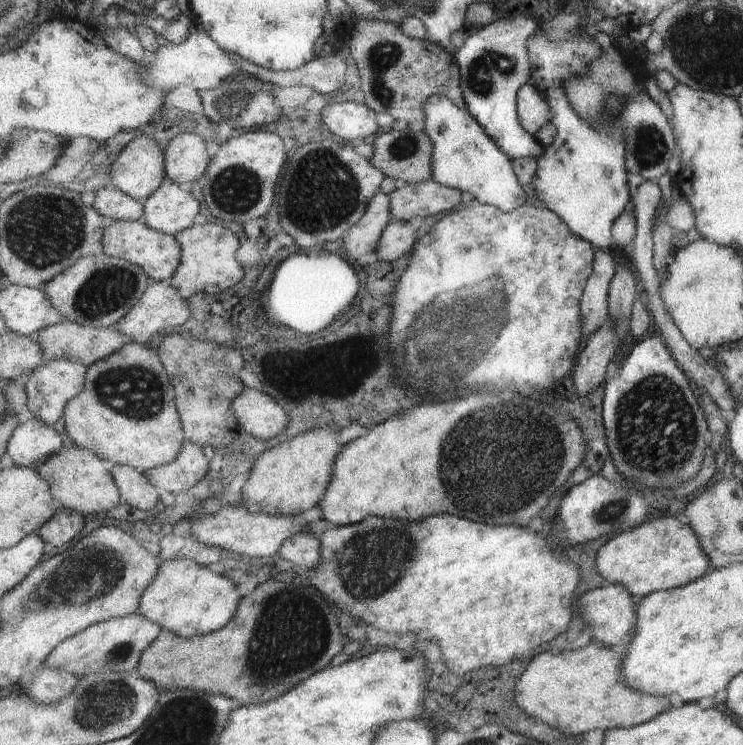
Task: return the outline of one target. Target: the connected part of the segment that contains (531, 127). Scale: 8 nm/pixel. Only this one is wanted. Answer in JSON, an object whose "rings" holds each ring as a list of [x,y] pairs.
{"rings":[[[520,86],[519,92],[516,93],[516,106],[521,126],[530,135],[534,136],[535,132],[549,121],[550,108],[545,94],[541,96],[541,92],[534,86]]]}

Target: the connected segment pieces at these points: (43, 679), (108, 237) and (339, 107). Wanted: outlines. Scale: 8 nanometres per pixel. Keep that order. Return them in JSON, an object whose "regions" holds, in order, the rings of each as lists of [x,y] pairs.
{"regions":[[[[45,666],[34,676],[28,694],[35,702],[49,705],[67,698],[80,684],[80,679],[66,669],[50,669]]],[[[110,221],[102,236],[104,252],[140,266],[152,282],[169,282],[177,272],[182,259],[180,242],[173,236],[155,230],[142,221]]],[[[352,100],[327,105],[321,110],[320,118],[329,132],[341,136],[353,145],[379,132],[379,124],[375,122],[377,114],[365,102],[357,103]]]]}

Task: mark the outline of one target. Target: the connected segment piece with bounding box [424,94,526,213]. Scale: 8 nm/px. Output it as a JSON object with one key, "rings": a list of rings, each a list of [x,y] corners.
{"rings":[[[436,94],[425,101],[424,131],[432,140],[432,180],[463,192],[467,200],[481,205],[491,205],[506,213],[526,202],[517,182],[509,155],[497,146],[488,131],[465,107],[457,106],[447,95]]]}

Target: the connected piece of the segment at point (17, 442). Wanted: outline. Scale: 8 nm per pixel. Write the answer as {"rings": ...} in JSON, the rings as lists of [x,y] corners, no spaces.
{"rings":[[[37,418],[19,425],[8,442],[8,454],[14,464],[36,470],[62,448],[59,432]]]}

